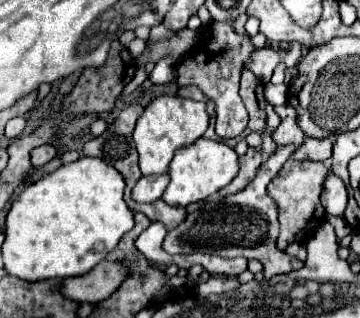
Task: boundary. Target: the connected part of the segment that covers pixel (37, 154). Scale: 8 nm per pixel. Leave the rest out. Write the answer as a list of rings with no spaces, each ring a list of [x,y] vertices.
[[[40,145],[32,151],[32,165],[44,165],[56,155],[56,147],[52,145]]]

